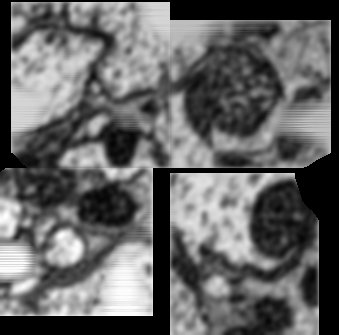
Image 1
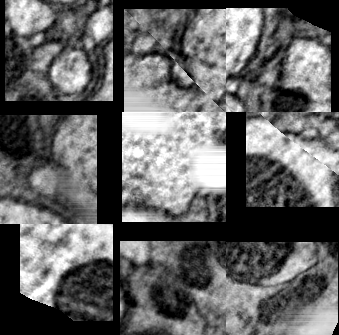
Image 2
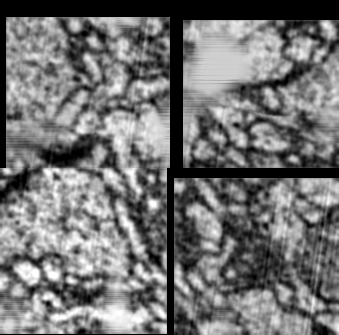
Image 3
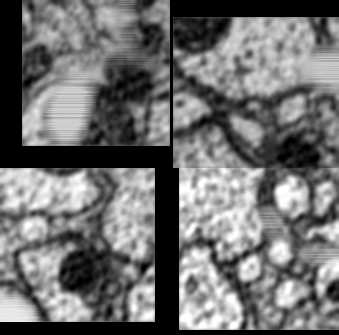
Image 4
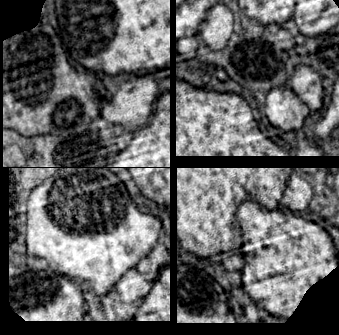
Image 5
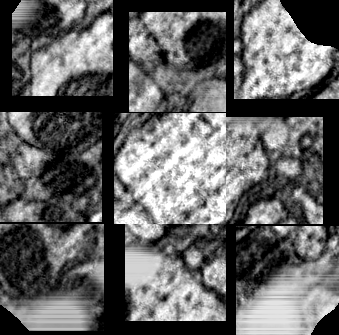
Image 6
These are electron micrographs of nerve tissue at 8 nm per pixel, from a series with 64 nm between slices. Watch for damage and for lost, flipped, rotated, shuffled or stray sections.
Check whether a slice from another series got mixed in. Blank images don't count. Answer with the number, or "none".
3

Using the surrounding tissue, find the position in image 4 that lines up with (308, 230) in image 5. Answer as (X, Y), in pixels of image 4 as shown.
(232, 303)

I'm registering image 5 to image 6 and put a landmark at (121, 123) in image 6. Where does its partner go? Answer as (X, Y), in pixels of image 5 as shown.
(128, 198)

